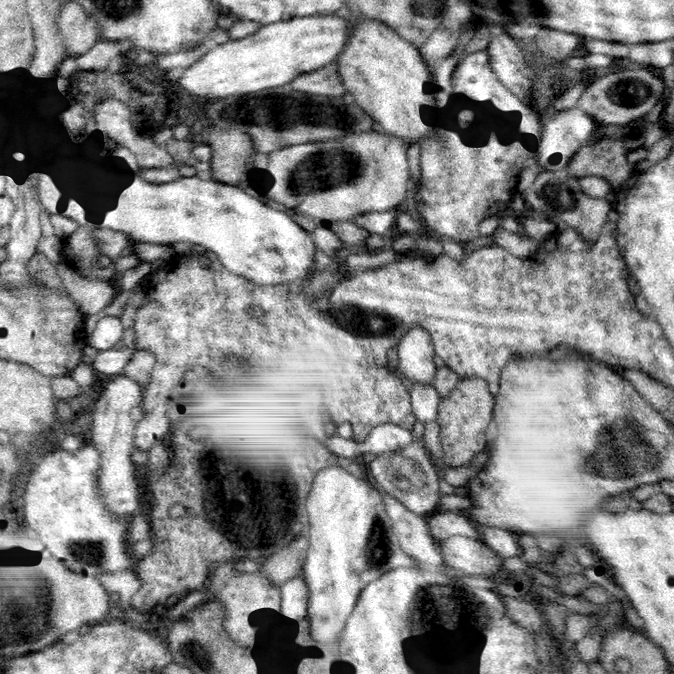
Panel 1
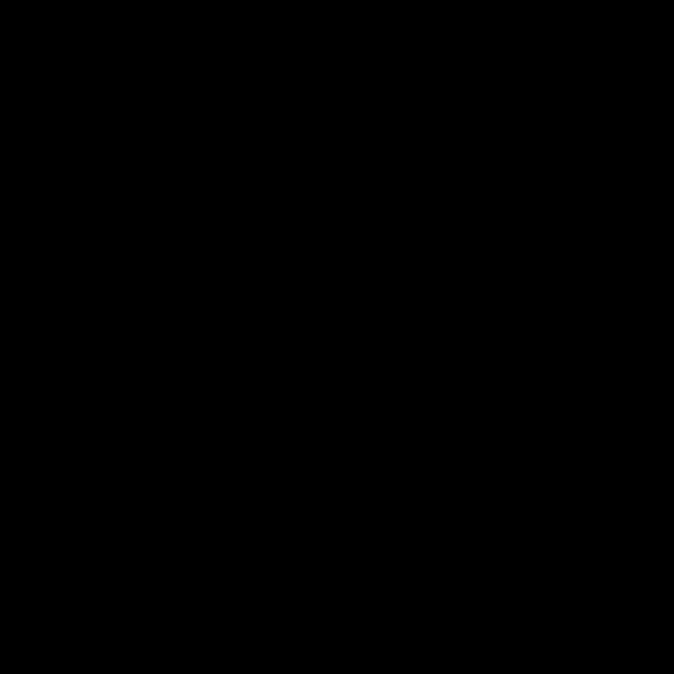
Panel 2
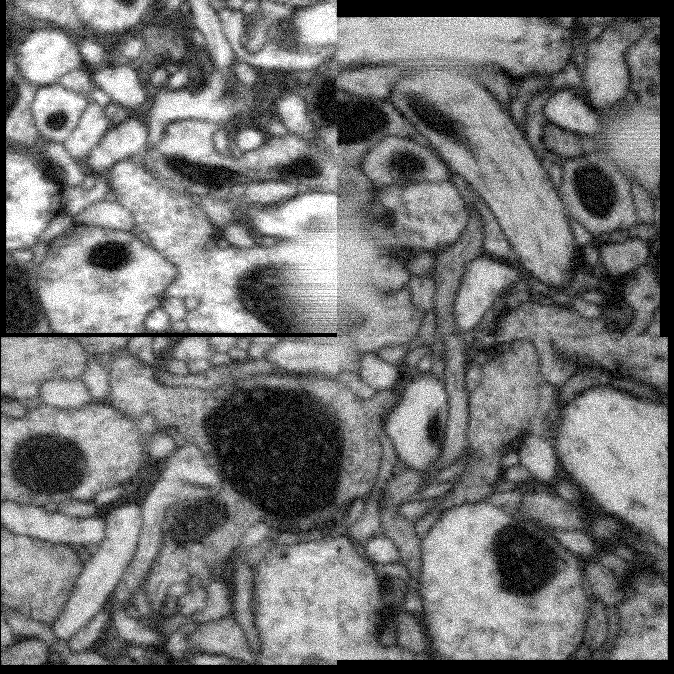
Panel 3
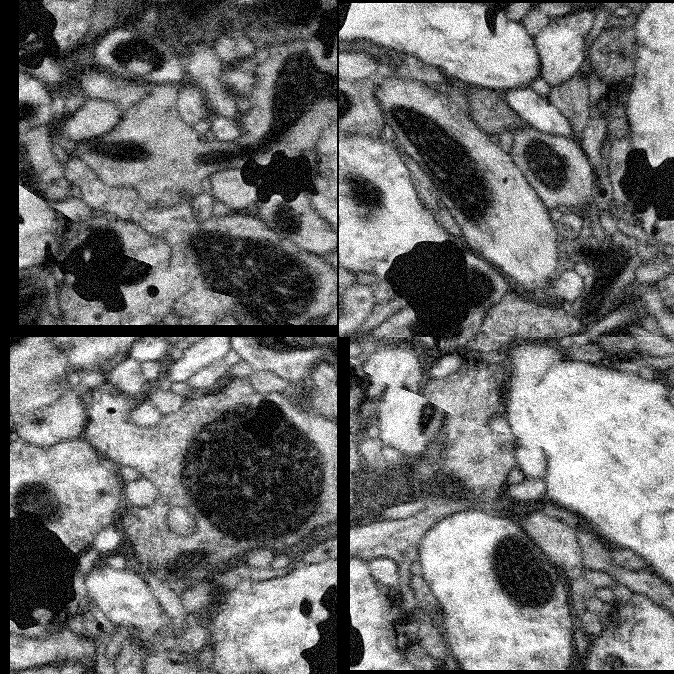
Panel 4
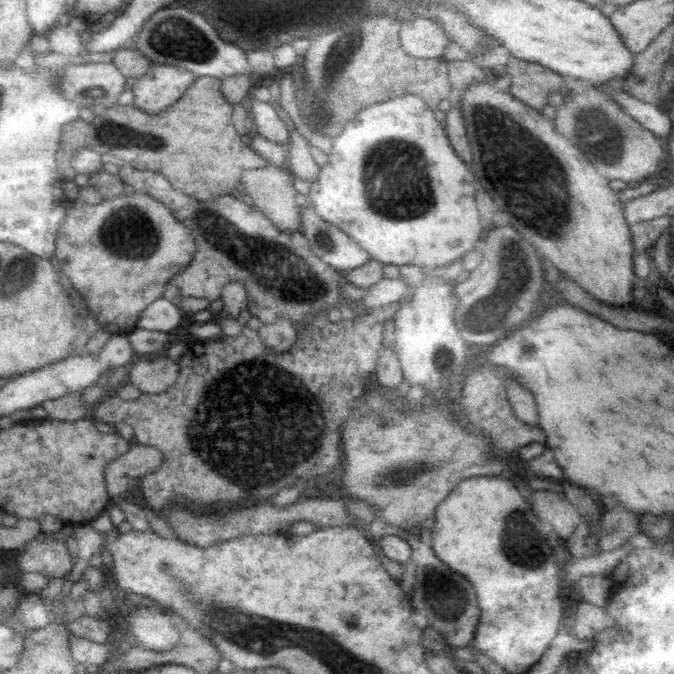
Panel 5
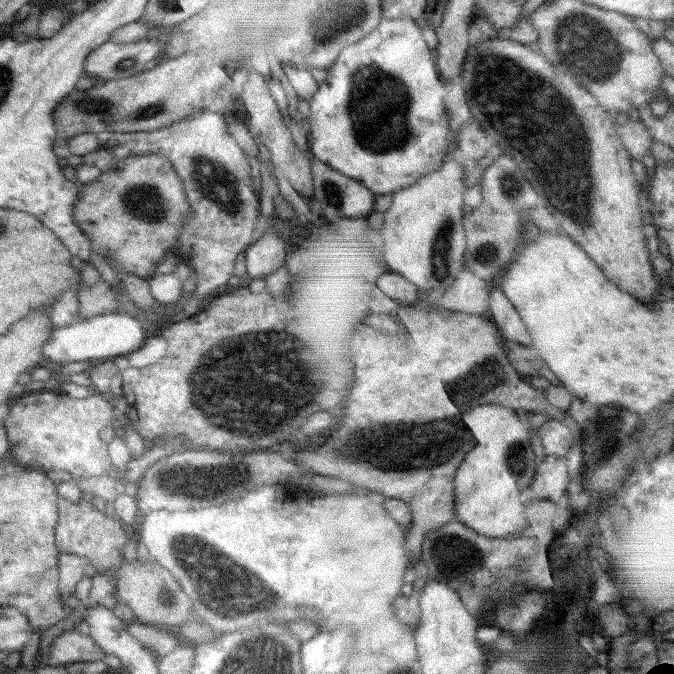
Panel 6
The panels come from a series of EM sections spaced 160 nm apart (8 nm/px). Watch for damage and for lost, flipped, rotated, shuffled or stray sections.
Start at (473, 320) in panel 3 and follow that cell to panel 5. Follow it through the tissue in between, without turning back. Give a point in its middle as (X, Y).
(394, 185)

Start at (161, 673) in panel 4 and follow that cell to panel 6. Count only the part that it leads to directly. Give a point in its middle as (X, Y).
(155, 595)

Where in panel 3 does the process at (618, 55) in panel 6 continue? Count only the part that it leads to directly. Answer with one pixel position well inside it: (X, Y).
(599, 198)

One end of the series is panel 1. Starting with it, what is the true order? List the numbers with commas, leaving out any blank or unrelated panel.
1, 3, 4, 5, 6

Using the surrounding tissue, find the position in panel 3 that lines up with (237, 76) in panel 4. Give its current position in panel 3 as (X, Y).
(266, 82)

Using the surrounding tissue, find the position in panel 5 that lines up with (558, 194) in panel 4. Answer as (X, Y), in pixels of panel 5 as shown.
(615, 178)

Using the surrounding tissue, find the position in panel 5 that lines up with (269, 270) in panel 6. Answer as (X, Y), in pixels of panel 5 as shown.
(252, 281)

